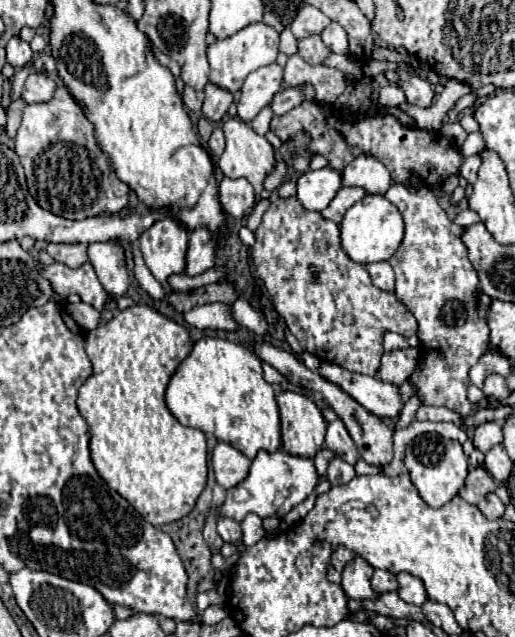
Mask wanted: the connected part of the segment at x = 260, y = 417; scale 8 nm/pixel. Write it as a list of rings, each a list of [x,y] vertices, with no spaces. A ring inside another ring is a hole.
[[[202,338],[194,344],[190,356],[170,378],[166,406],[182,426],[214,434],[250,460],[254,460],[260,450],[272,454],[282,446],[274,388],[262,378],[262,360],[230,340]]]

